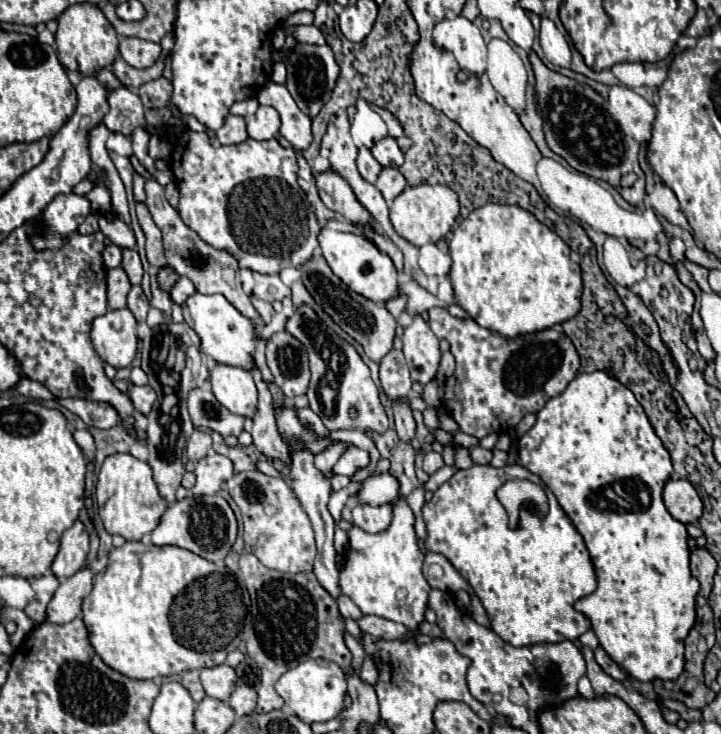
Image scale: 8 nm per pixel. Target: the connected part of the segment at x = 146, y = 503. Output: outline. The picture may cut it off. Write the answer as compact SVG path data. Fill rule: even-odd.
M117 453L105 459L95 485L95 499L107 533L121 535L125 541L141 541L145 533L151 533L157 527L161 513L167 509L167 503L161 501L161 493L153 481L153 469L129 453Z

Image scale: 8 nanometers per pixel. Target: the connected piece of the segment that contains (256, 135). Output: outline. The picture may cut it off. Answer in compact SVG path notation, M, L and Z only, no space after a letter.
M259 107L253 117L247 119L247 133L251 139L263 141L279 135L279 113L273 107Z

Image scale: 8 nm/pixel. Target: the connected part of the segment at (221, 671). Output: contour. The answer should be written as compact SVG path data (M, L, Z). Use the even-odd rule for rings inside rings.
M229 665L201 669L201 685L209 697L227 701L235 690L235 669Z

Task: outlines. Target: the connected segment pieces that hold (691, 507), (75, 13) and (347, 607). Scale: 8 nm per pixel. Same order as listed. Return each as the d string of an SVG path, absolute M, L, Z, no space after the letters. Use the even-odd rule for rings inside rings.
M669 479L663 489L663 501L669 513L681 523L697 523L703 511L703 503L695 487L685 479Z
M73 5L59 19L59 29L55 33L57 39L57 57L67 71L77 71L85 77L95 77L103 67L109 67L119 57L119 37L105 15L95 5Z
M339 595L335 601L337 601L339 611L341 611L341 615L343 615L343 617L351 617L351 619L355 619L355 621L357 621L357 619L363 615L363 613L357 609L357 605L355 605L355 603L353 603L349 597Z

